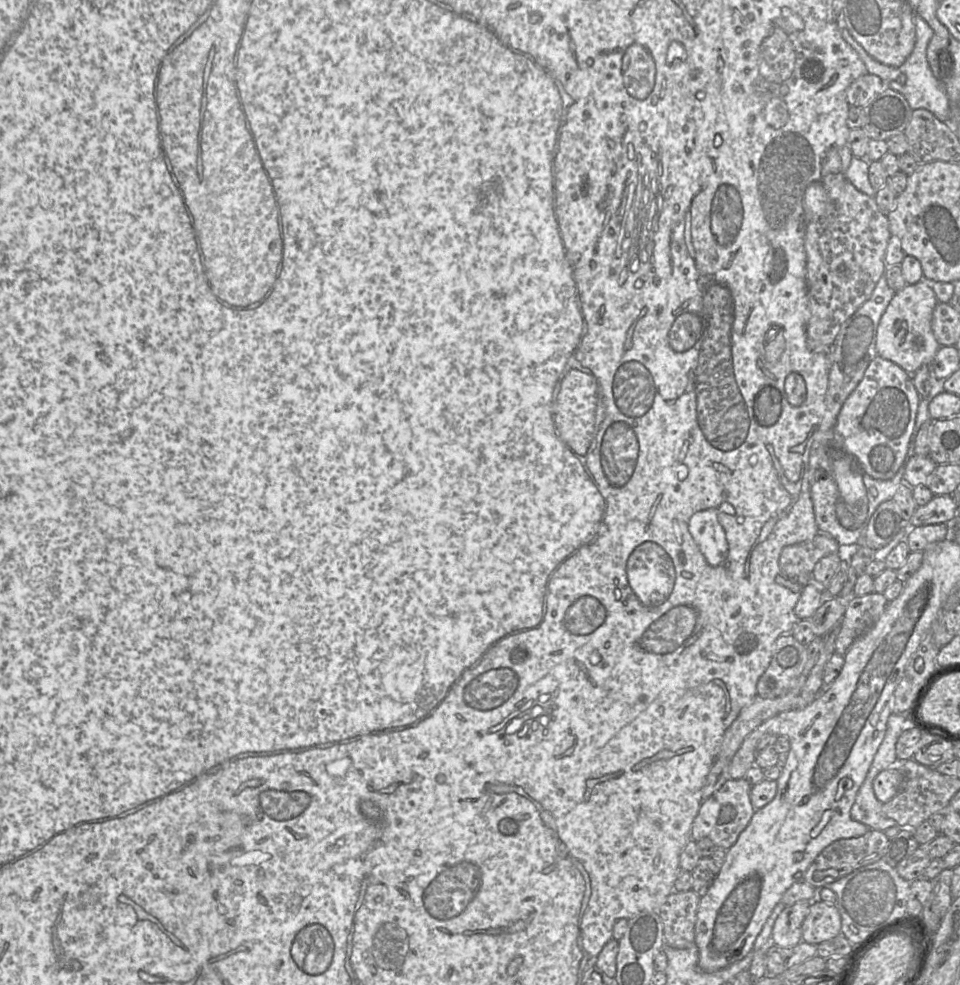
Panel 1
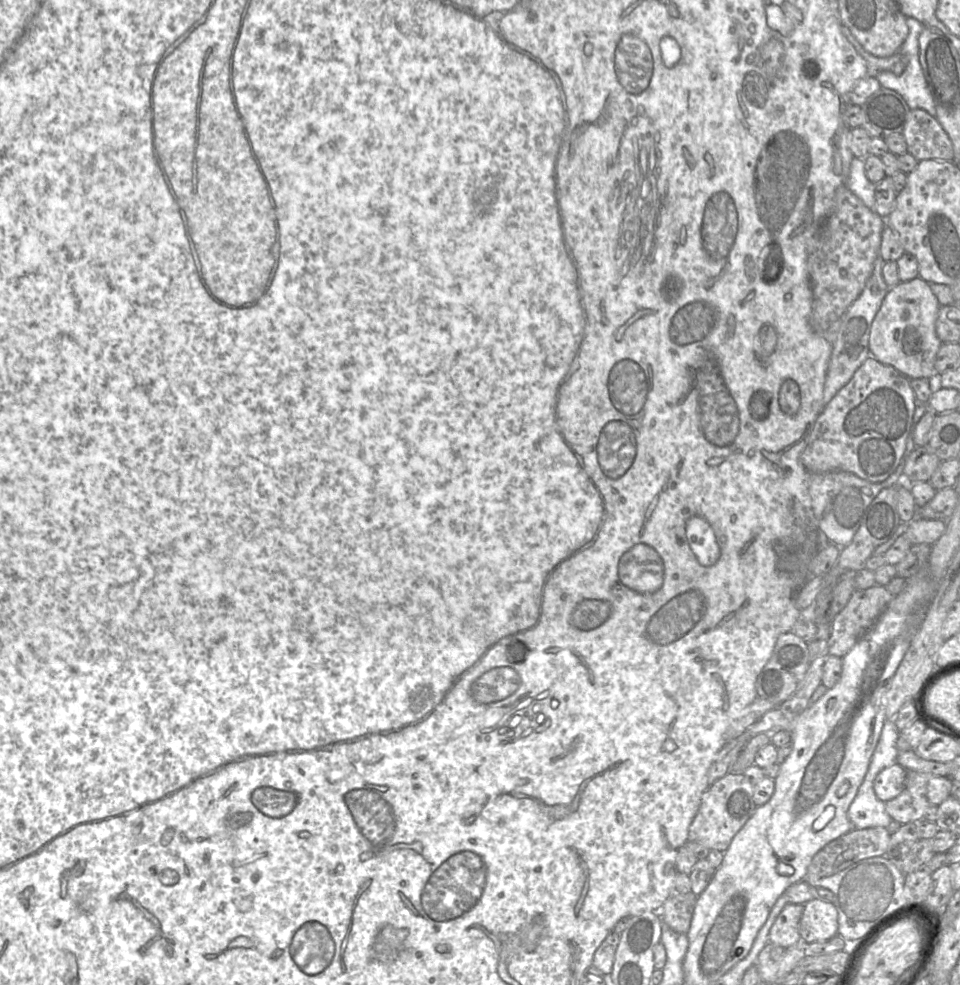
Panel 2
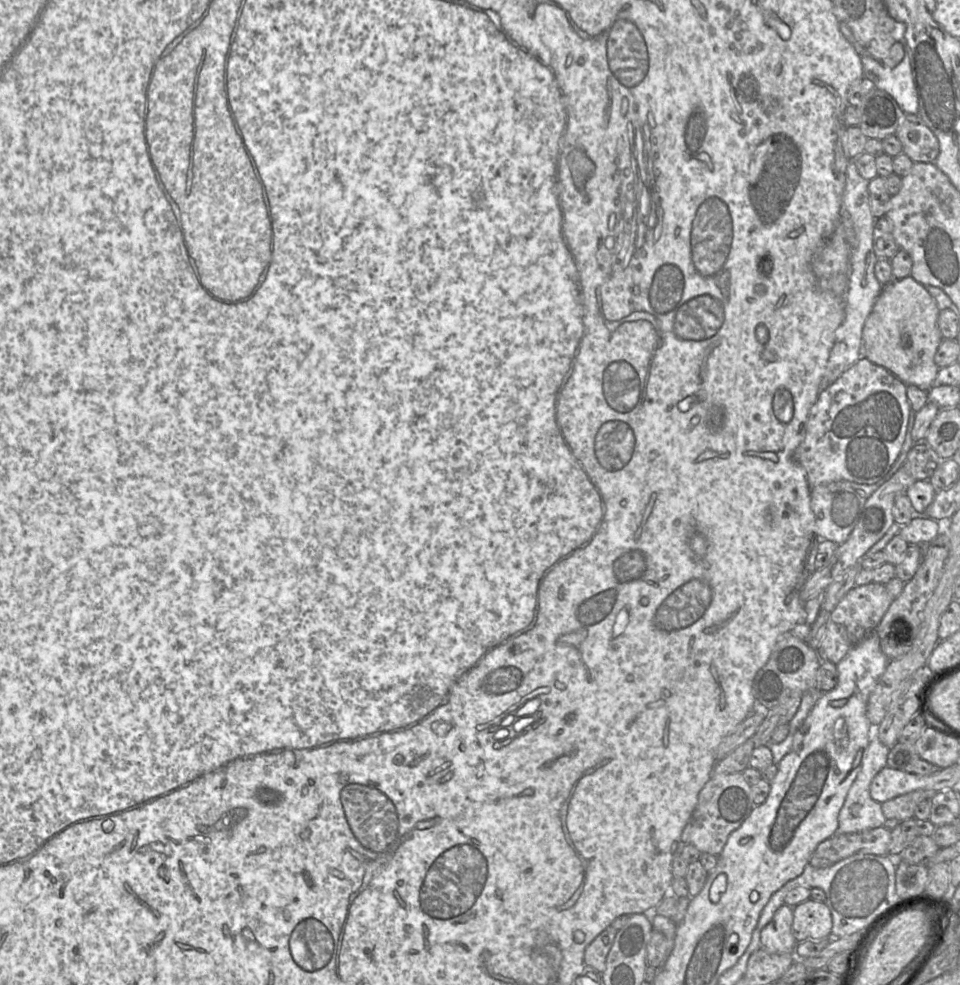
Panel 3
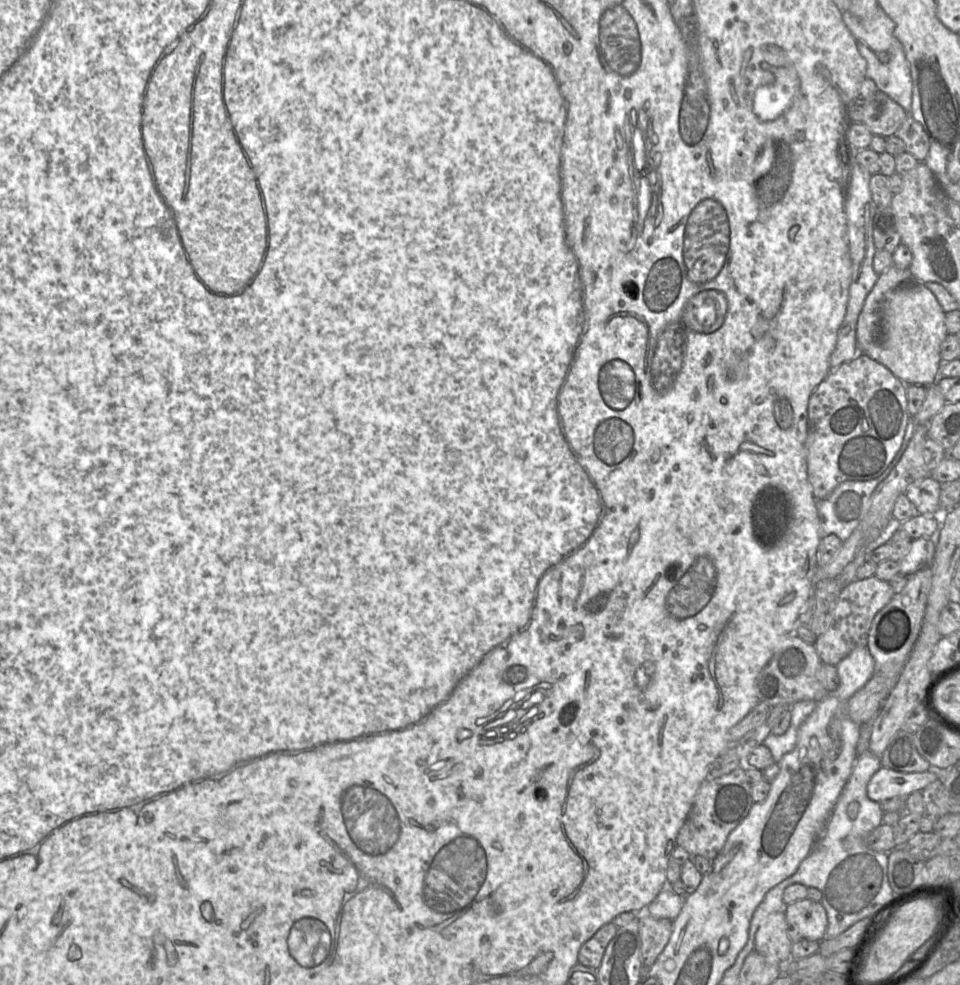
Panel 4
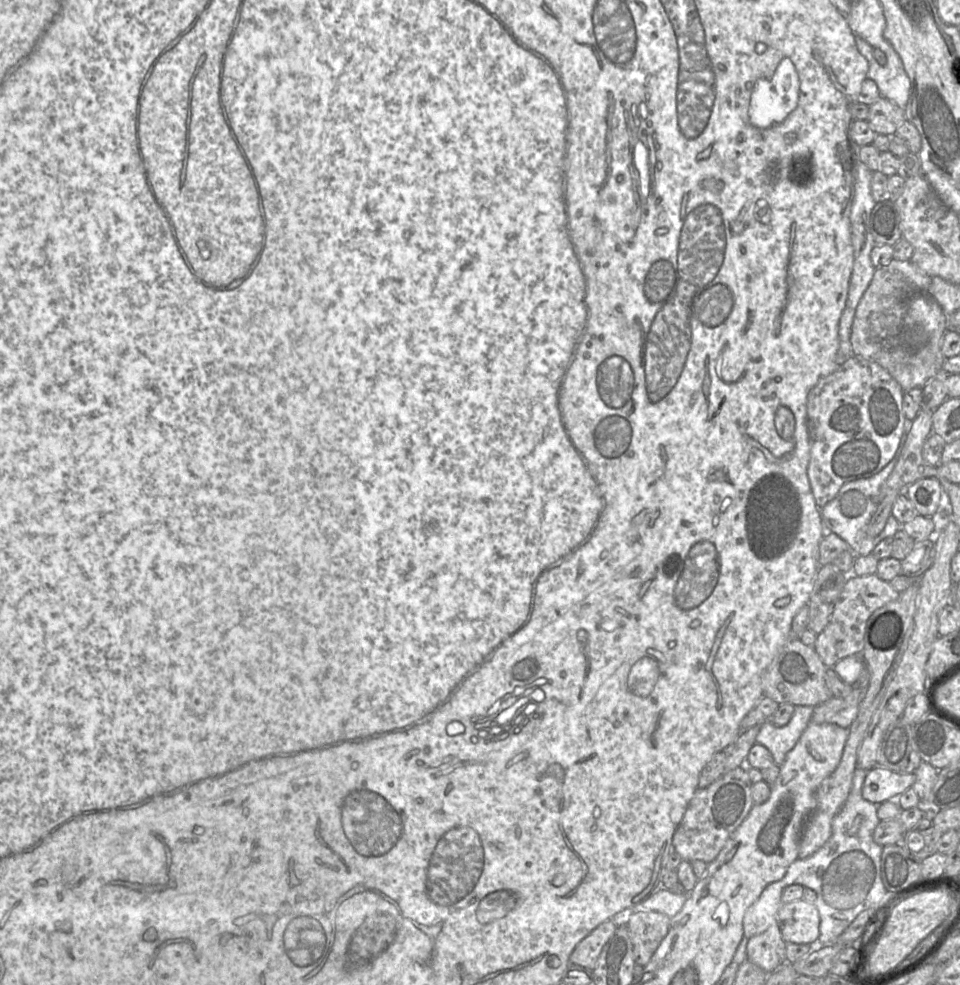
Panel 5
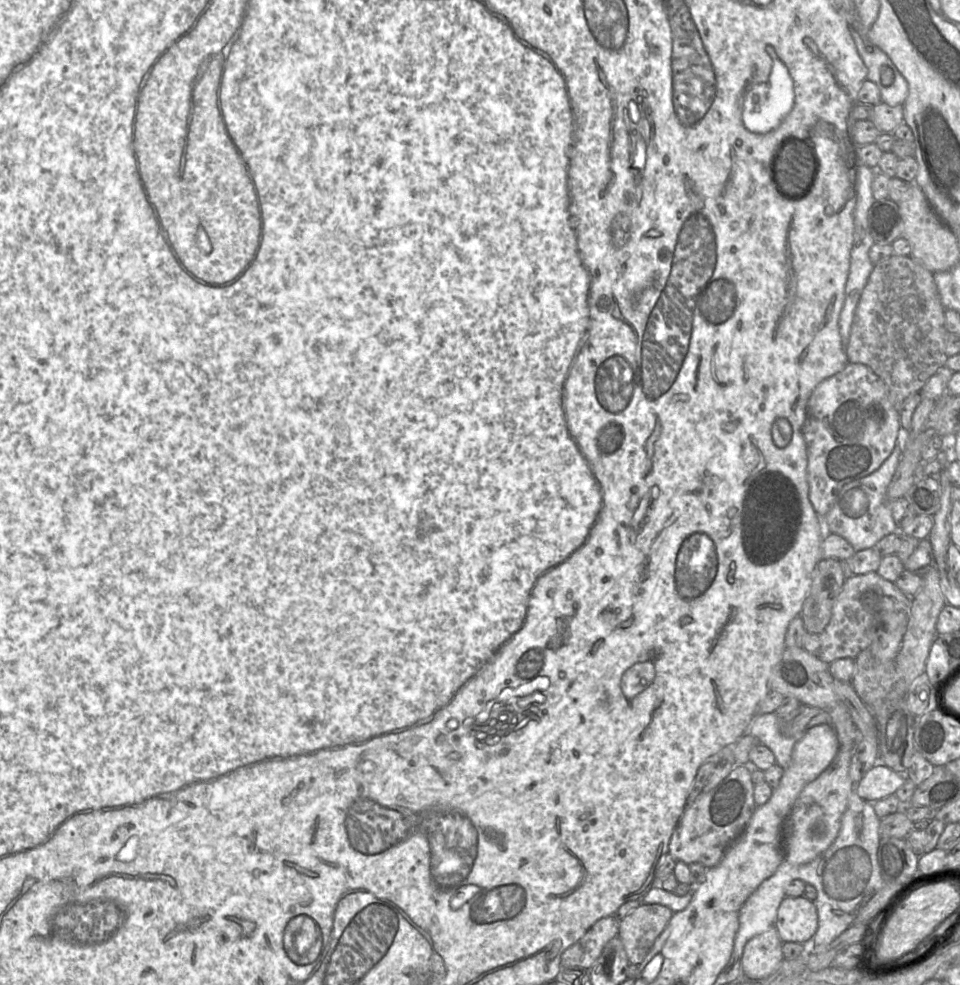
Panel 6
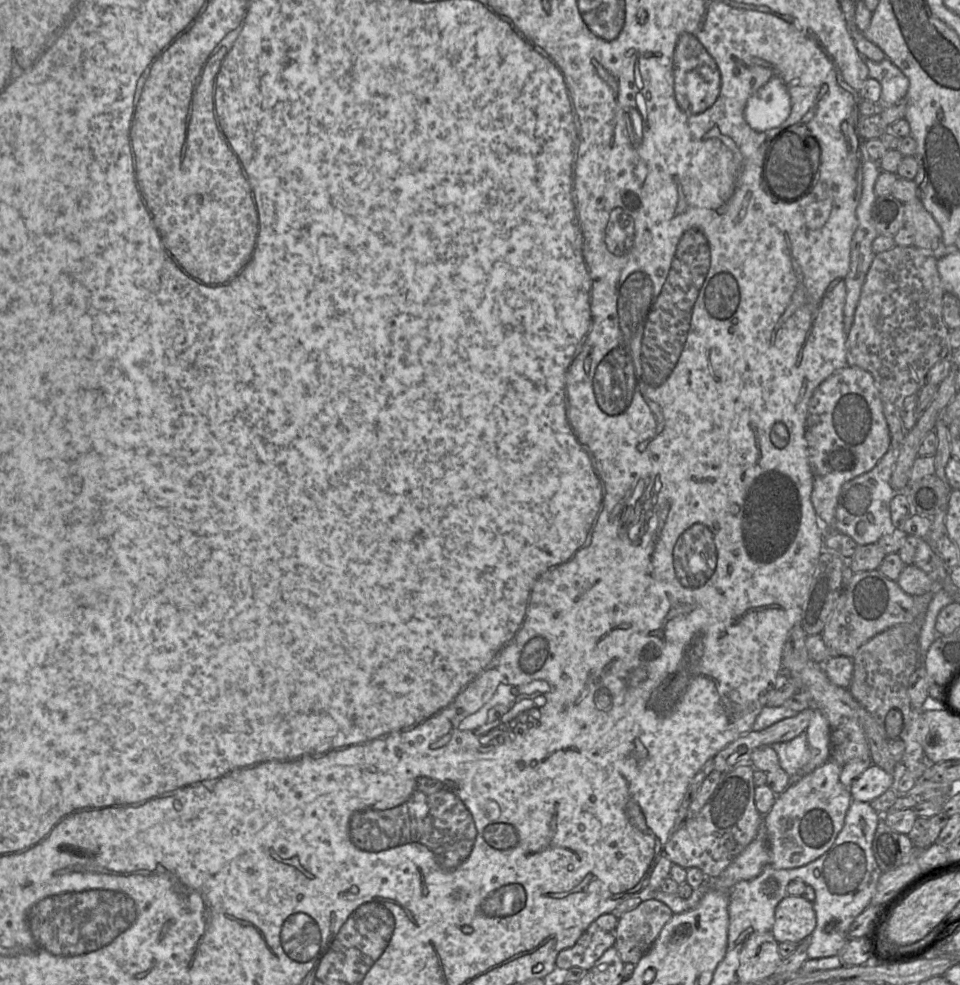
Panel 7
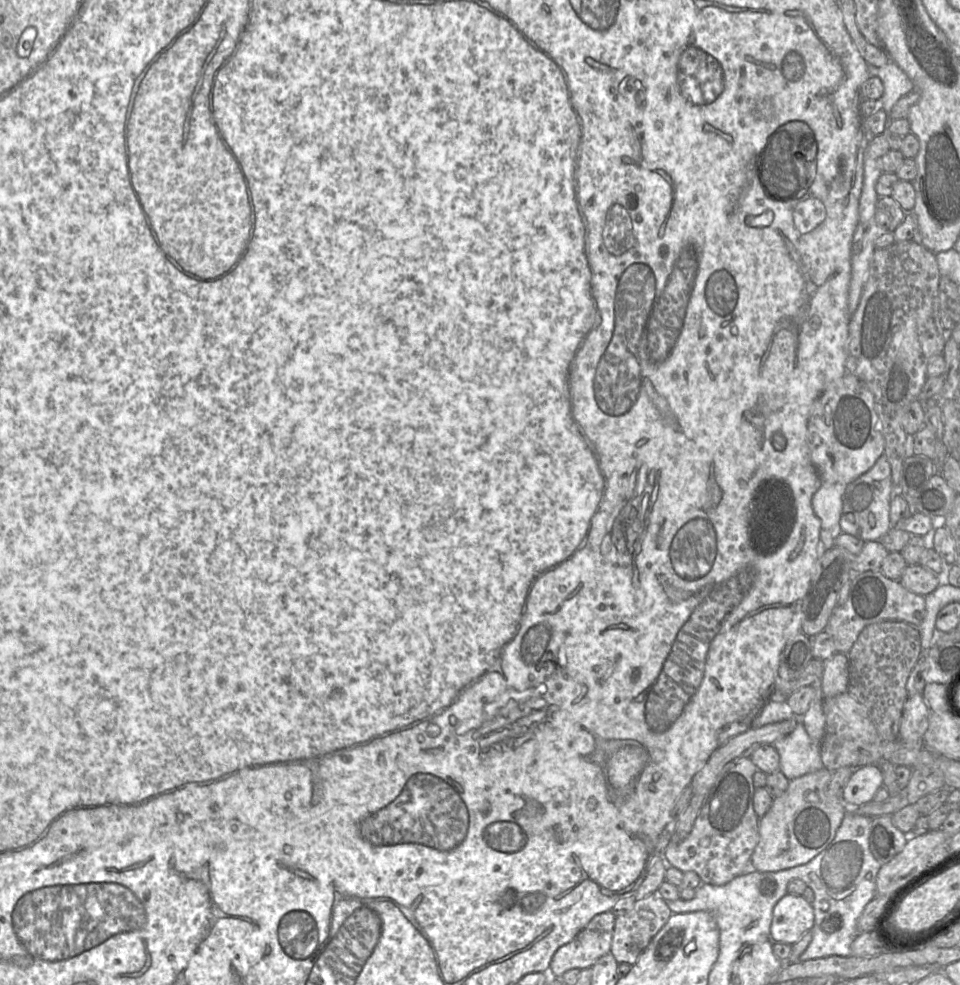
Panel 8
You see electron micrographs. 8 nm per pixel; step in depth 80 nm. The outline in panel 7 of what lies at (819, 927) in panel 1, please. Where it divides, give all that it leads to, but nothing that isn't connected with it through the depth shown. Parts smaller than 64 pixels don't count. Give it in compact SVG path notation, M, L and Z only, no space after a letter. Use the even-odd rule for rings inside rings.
M785 896L776 906L772 934L778 943L799 944L807 940L817 924L813 903L804 896Z

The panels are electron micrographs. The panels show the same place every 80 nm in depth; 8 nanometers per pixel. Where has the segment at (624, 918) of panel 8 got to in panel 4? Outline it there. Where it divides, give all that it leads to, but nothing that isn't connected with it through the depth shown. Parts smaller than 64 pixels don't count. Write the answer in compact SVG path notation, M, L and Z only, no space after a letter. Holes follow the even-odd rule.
M637 914L641 938L640 958L642 965L651 967L664 950L673 931L673 921Z

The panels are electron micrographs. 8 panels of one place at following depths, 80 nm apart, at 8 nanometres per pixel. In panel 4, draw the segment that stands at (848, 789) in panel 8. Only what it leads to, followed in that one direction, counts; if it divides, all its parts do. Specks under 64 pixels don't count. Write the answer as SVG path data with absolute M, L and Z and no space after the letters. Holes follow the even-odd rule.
M881 766L867 785L868 797L876 802L883 802L893 797L907 797L915 791L922 791L939 778L944 771L932 767L924 772L900 772Z

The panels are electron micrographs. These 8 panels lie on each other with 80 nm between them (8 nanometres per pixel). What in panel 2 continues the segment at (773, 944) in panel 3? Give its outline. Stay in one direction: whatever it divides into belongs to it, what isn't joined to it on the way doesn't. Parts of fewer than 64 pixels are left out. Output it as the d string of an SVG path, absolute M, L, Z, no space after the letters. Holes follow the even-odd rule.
M787 903L770 929L769 943L781 947L792 947L802 944L799 922L803 909L802 904Z

